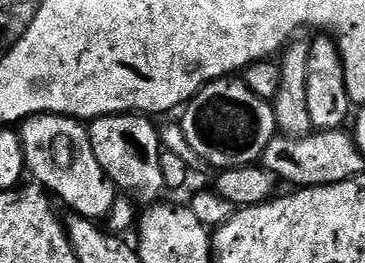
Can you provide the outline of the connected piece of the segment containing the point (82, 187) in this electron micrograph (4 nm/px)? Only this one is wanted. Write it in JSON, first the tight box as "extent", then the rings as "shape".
{"extent":[20,114,120,220],"shape":[[[33,114],[21,123],[20,137],[26,169],[37,185],[49,191],[59,203],[62,201],[67,211],[91,220],[109,219],[120,194],[114,181],[100,168],[100,160],[92,152],[90,131],[79,119],[64,114]]]}

